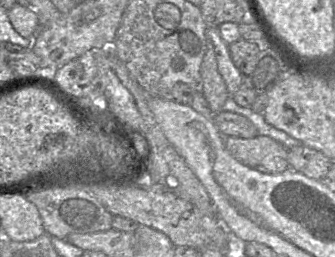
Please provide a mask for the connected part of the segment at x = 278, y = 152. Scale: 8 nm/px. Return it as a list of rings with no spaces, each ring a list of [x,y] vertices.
[[[269,136],[225,137],[225,146],[238,161],[262,173],[279,174],[290,168],[288,149]]]

